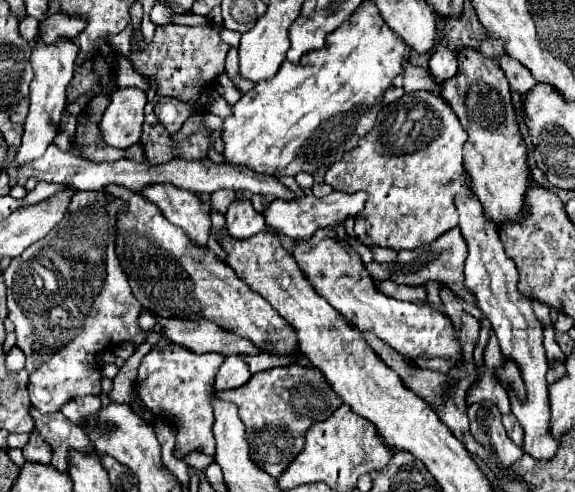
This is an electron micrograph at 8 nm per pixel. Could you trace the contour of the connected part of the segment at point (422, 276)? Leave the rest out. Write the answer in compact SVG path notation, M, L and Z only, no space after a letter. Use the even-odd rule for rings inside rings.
M453 228L449 232L445 232L443 236L439 236L435 242L419 246L415 250L401 250L395 262L369 262L367 264L367 272L371 274L373 280L385 280L391 278L397 284L411 284L411 286L419 286L425 284L427 280L439 280L443 284L447 284L457 296L465 298L469 304L473 304L473 296L463 288L463 264L467 258L467 246L465 240L459 232L459 228Z

